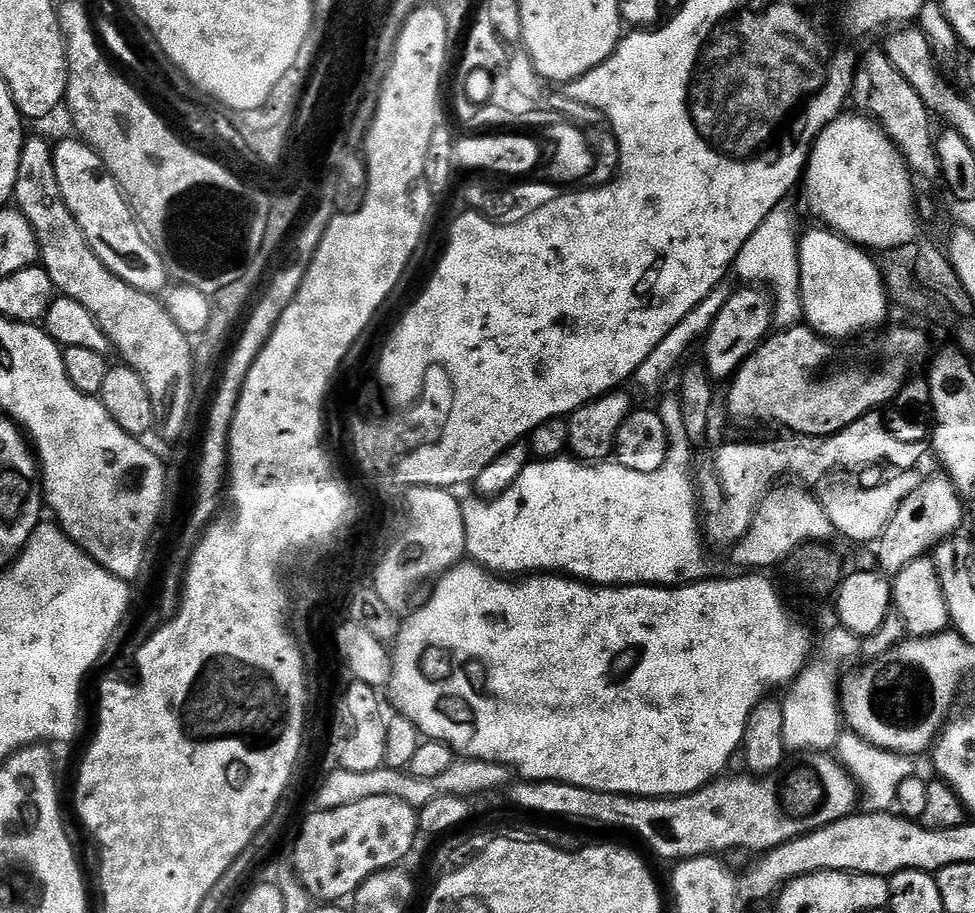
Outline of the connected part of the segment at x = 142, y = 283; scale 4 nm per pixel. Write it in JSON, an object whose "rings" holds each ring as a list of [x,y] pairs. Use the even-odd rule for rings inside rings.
{"rings":[[[83,139],[64,140],[54,148],[54,170],[58,170],[58,186],[62,186],[62,198],[70,206],[70,214],[82,226],[86,242],[98,254],[98,258],[122,282],[143,292],[160,294],[169,287],[170,277],[162,258],[152,248],[152,243],[144,235],[132,206],[113,178],[102,158],[85,144]]]}

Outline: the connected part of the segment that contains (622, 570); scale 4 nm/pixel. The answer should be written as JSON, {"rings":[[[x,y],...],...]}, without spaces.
{"rings":[[[672,394],[665,398],[662,415],[670,441],[668,453],[666,462],[662,462],[662,466],[658,466],[658,470],[650,474],[642,474],[638,470],[626,470],[626,466],[615,462],[590,465],[575,458],[567,458],[568,460],[564,460],[565,458],[537,459],[535,462],[529,462],[518,474],[513,484],[500,496],[495,496],[488,501],[482,498],[465,499],[463,506],[467,555],[480,567],[487,568],[489,572],[499,574],[504,578],[520,578],[525,574],[563,574],[589,586],[680,586],[685,582],[699,582],[705,579],[709,572],[708,560],[704,557],[706,546],[702,541],[702,517],[698,511],[698,494],[694,489],[694,460],[692,464],[694,440],[686,430],[686,418],[682,418],[679,395]]]}

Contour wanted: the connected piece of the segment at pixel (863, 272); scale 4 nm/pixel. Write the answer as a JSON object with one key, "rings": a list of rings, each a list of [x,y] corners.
{"rings":[[[815,227],[808,233],[805,231],[800,238],[800,293],[807,327],[820,336],[828,337],[829,340],[841,341],[883,325],[890,297],[886,291],[882,268],[880,272],[879,266],[868,257],[871,255],[859,244],[853,244],[852,241],[844,239],[840,233],[833,232],[827,227]]]}

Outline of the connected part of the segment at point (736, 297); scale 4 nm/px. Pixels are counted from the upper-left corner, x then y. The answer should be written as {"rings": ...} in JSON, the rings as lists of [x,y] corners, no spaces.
{"rings":[[[744,286],[736,290],[730,300],[703,337],[704,356],[709,376],[717,381],[727,381],[735,376],[745,360],[764,343],[774,328],[774,300],[767,291],[756,286]]]}

